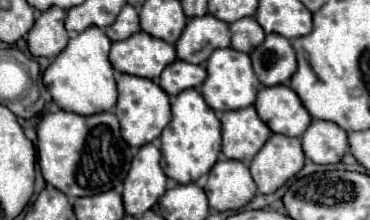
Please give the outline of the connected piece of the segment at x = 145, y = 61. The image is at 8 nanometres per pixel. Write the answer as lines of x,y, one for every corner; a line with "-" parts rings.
144,31
134,33
134,37
126,41
114,41
110,49
110,63
114,69
146,79
158,79
162,69
174,61
174,45
150,37

